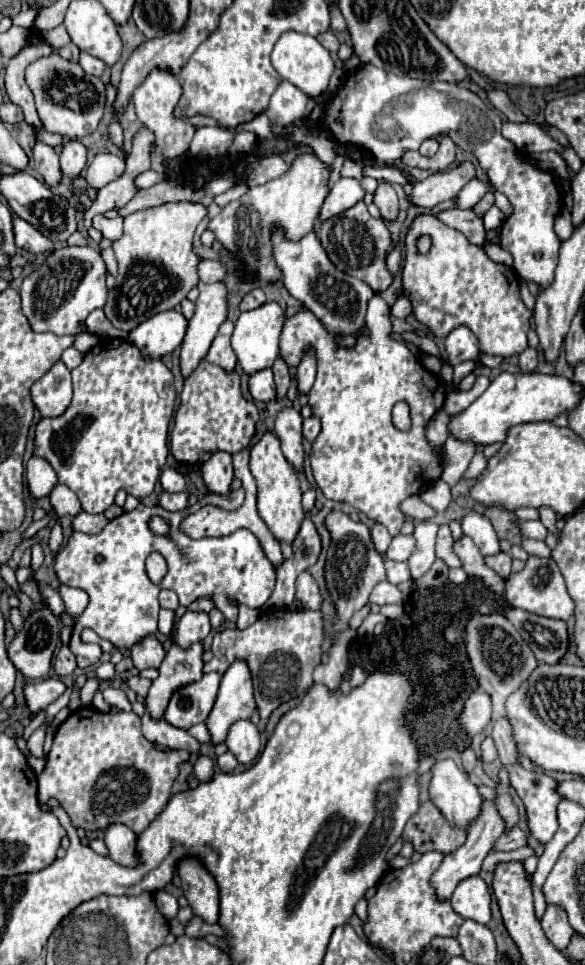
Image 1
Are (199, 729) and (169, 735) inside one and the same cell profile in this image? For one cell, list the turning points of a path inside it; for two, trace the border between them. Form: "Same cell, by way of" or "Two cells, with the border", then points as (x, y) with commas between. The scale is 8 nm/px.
Two cells, with the border (187, 730), (187, 732), (191, 736), (193, 736), (193, 738), (196, 738), (202, 745)

